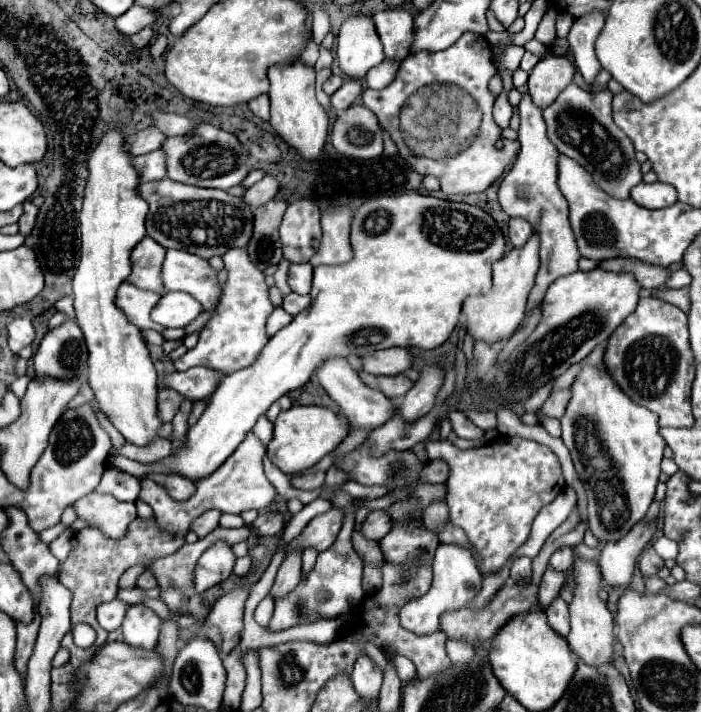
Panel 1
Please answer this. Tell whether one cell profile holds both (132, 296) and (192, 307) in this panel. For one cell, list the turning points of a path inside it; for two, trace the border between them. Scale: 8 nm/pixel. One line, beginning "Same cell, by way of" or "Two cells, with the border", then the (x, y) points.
Two cells, with the border (162, 294), (162, 297), (161, 299), (159, 299), (159, 302), (155, 305), (155, 307), (153, 307), (150, 316), (155, 323), (162, 325), (164, 328)

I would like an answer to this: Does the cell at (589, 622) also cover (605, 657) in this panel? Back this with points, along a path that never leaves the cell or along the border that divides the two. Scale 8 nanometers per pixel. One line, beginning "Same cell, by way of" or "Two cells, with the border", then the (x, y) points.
Same cell, by way of (596, 645)

